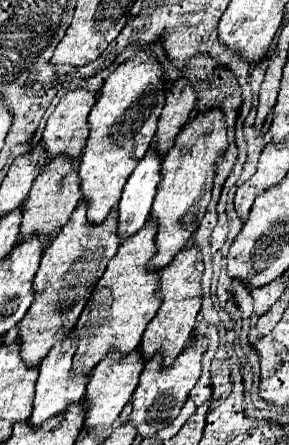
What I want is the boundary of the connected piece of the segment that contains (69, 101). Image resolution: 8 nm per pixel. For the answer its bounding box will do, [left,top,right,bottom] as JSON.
[41,88,97,158]

